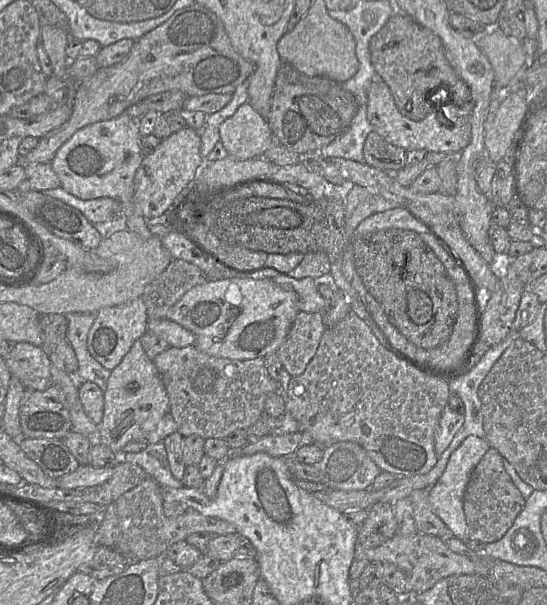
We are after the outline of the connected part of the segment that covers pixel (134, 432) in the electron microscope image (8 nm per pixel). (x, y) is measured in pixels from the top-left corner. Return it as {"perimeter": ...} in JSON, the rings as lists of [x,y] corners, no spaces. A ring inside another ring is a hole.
{"perimeter":[[[141,339],[134,342],[121,362],[111,370],[103,399],[103,419],[94,442],[109,447],[115,454],[129,442],[156,444],[177,432],[166,388],[153,360],[145,354]]]}

